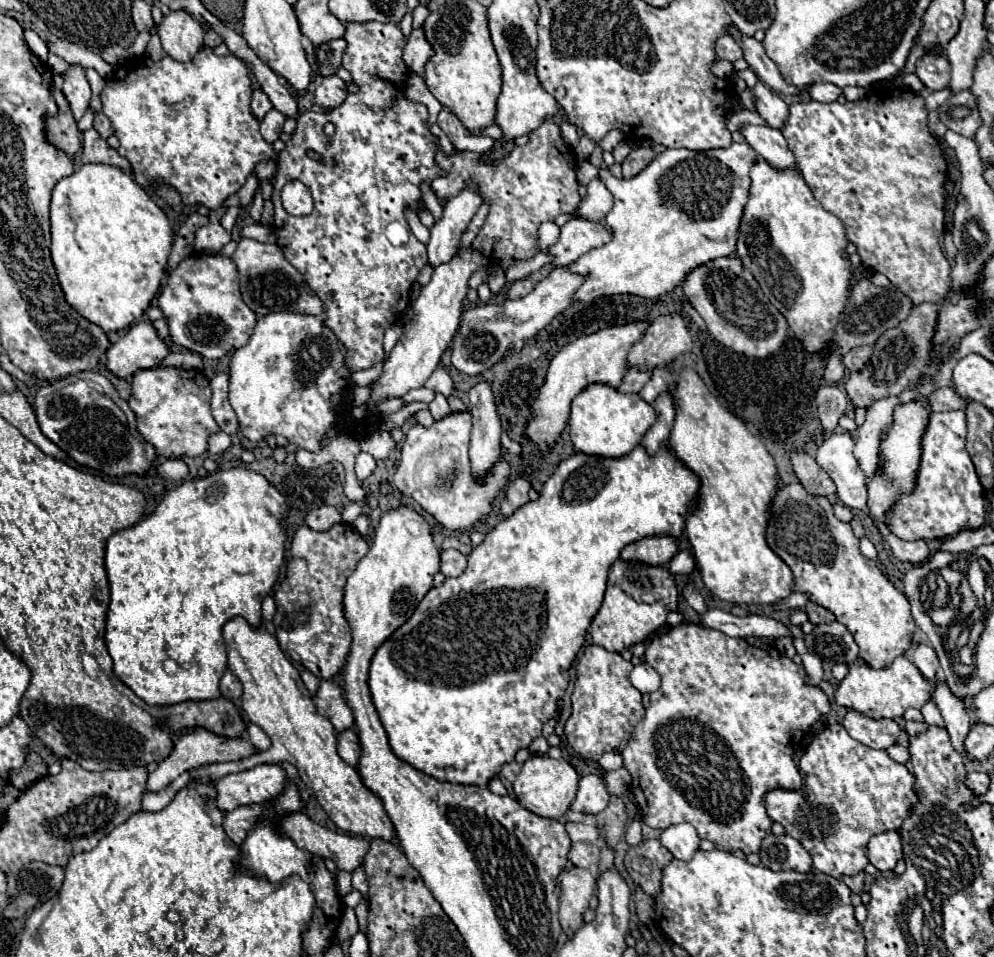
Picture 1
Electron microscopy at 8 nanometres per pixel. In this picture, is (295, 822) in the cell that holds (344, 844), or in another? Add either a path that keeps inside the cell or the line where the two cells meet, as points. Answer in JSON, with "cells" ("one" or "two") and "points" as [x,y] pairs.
{"cells":"one","points":[[340,846],[325,838]]}

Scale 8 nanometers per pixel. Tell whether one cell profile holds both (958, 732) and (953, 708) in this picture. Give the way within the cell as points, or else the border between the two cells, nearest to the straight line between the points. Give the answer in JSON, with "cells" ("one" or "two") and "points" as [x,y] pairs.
{"cells":"one","points":[[956,721]]}

